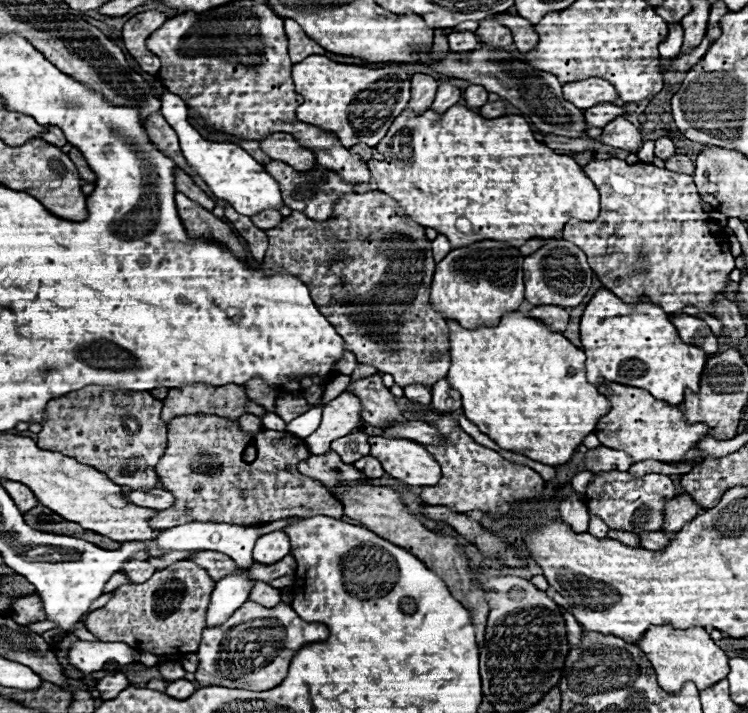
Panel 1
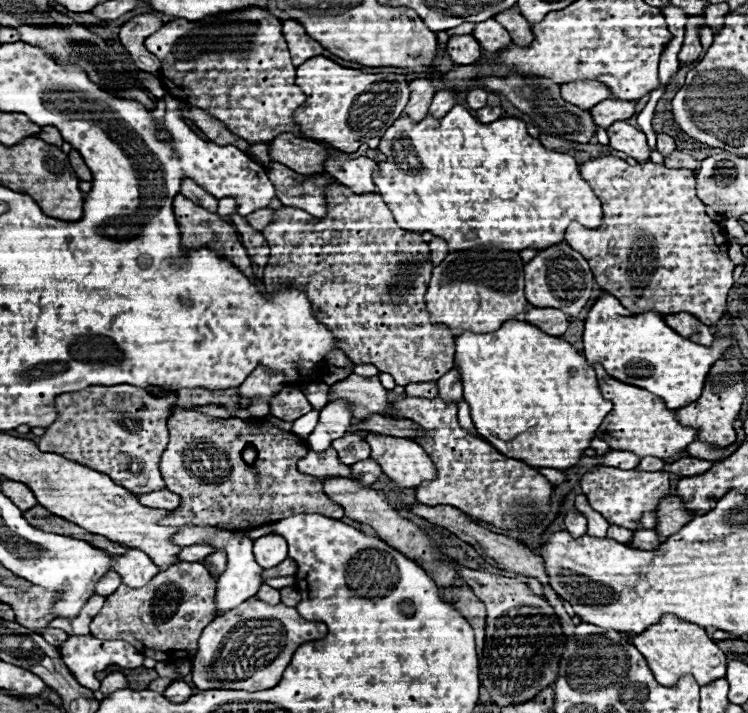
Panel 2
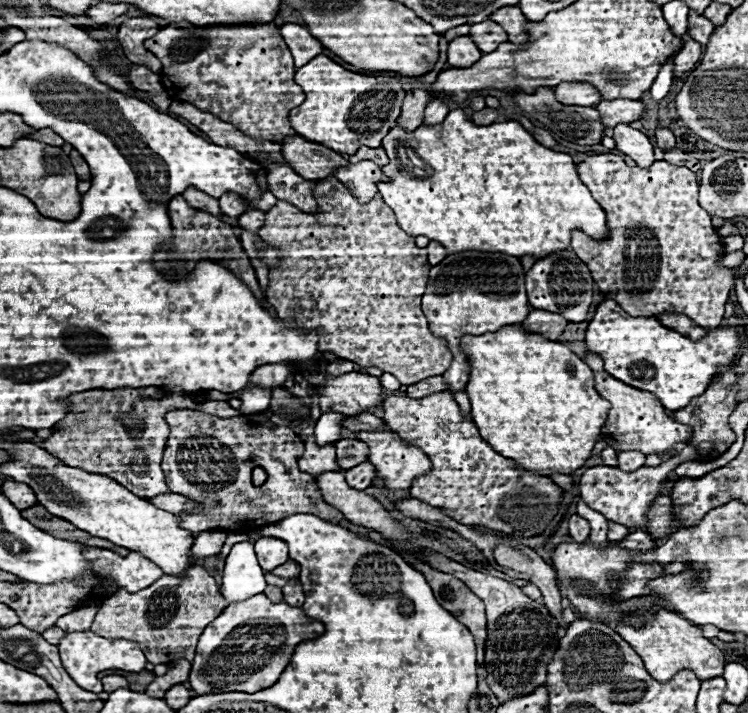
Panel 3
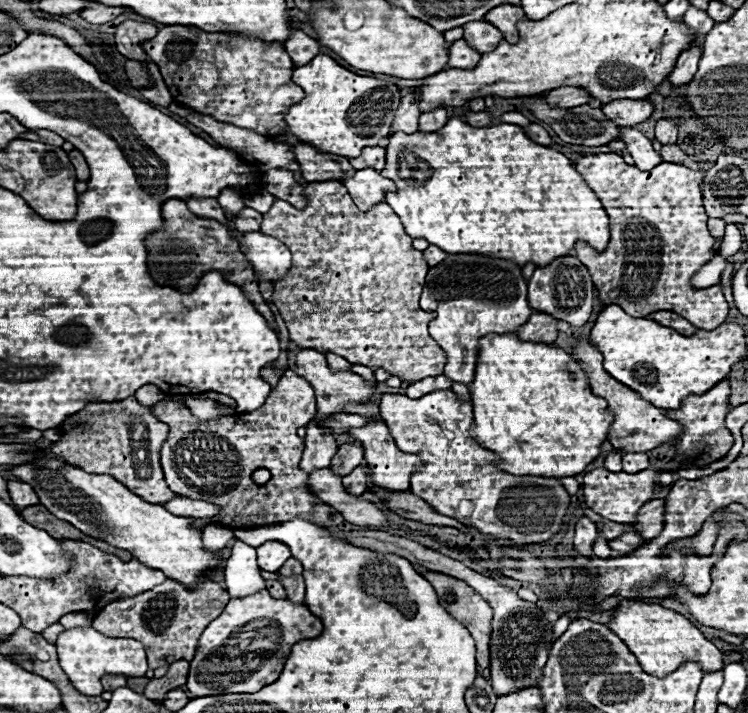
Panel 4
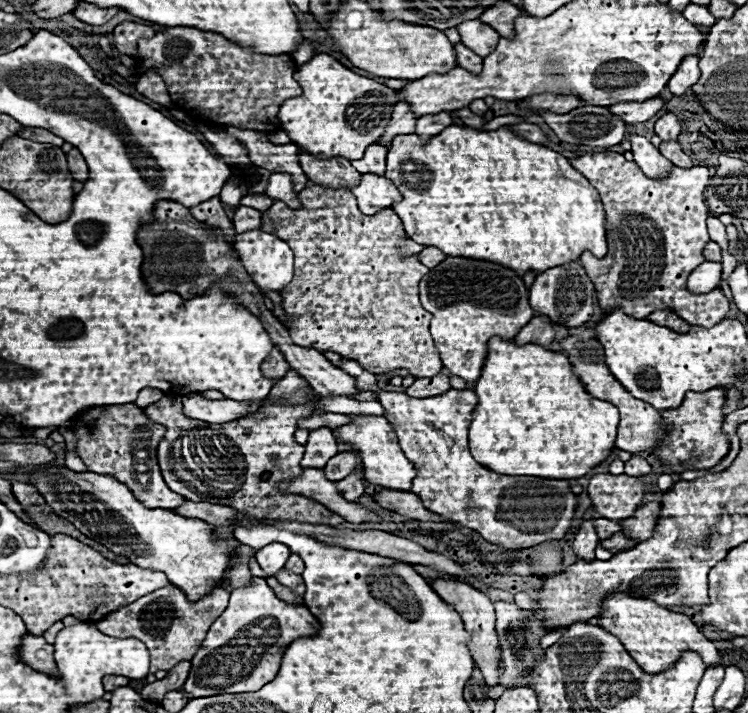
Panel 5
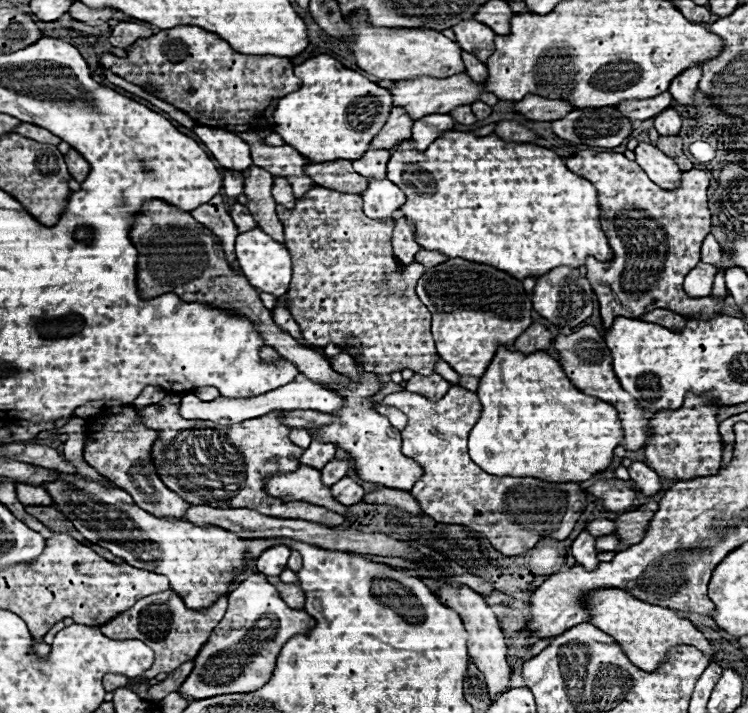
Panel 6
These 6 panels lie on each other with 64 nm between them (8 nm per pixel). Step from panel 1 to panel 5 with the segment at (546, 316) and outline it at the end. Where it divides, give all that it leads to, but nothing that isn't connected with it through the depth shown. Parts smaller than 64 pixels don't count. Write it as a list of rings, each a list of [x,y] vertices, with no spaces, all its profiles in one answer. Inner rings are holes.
[[[534,316],[530,320],[530,324],[526,324],[514,336],[514,340],[518,340],[518,344],[540,344],[540,346],[548,346],[554,340],[552,320],[546,318],[546,316]]]

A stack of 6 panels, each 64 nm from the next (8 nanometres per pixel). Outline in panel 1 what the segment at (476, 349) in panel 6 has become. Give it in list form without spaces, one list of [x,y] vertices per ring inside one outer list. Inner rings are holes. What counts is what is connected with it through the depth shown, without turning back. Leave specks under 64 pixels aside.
[[[478,242],[466,248],[454,248],[444,260],[436,264],[430,302],[444,318],[456,320],[464,328],[498,324],[500,316],[510,310],[518,310],[524,300],[522,260],[518,248],[500,246],[498,242]],[[446,380],[432,386],[432,404],[436,412],[454,412],[460,408],[460,394],[450,388]]]

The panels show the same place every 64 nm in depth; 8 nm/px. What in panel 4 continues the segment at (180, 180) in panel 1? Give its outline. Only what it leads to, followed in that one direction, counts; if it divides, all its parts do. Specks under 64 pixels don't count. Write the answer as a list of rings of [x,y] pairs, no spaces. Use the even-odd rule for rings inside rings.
[[[188,198],[186,200],[188,208],[196,214],[196,216],[206,216],[206,218],[214,218],[222,224],[226,224],[226,216],[224,210],[220,208],[216,198]]]

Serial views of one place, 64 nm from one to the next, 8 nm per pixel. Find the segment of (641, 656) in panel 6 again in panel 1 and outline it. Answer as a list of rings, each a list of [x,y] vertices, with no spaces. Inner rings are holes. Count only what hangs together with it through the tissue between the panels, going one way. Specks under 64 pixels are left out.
[[[664,624],[658,628],[650,628],[646,632],[646,636],[642,636],[638,646],[650,658],[650,662],[658,674],[658,684],[666,692],[672,692],[672,694],[676,694],[684,682],[694,682],[698,686],[698,690],[706,690],[706,688],[714,686],[716,682],[724,680],[730,672],[728,656],[724,654],[724,650],[720,650],[714,644],[714,640],[710,638],[710,634],[704,628],[680,630],[670,624]]]

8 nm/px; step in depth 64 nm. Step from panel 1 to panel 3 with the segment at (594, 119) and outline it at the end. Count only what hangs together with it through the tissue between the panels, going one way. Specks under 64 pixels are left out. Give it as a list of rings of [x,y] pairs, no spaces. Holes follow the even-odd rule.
[[[602,100],[596,106],[600,114],[600,122],[606,128],[614,128],[616,124],[630,124],[634,120],[640,120],[646,112],[644,104],[640,100]]]

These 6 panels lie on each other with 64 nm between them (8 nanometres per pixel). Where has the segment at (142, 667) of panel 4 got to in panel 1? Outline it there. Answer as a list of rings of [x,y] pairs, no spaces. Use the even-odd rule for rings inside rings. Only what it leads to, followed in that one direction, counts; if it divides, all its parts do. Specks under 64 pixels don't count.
[[[78,640],[68,651],[70,664],[80,670],[84,676],[81,680],[94,688],[97,680],[91,676],[92,672],[102,670],[104,664],[116,662],[120,666],[138,662],[138,650],[130,648],[124,642],[86,642]]]

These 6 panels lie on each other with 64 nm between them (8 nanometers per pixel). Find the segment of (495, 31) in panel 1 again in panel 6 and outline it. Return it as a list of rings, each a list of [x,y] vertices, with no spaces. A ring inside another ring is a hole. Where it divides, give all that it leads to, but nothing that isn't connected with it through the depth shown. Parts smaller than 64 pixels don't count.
[[[462,20],[452,30],[456,34],[460,48],[478,56],[482,62],[486,62],[488,56],[494,52],[496,34],[486,24],[476,20]]]

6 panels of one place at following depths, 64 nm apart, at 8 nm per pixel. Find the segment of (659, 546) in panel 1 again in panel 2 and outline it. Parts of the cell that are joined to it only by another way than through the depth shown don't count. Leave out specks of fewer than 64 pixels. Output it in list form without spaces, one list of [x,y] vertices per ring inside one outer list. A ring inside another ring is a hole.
[[[650,530],[634,532],[634,538],[630,542],[632,548],[640,548],[640,550],[656,550],[660,544],[662,544],[662,538]]]

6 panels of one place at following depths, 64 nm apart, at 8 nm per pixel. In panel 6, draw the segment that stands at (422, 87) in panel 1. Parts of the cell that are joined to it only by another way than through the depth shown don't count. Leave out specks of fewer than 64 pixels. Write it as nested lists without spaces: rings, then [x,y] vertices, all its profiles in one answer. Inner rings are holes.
[[[392,108],[388,122],[380,130],[380,134],[374,136],[370,148],[392,150],[394,144],[398,144],[398,140],[402,142],[412,136],[412,124],[414,124],[414,120],[410,120],[410,116],[406,116],[404,108]]]

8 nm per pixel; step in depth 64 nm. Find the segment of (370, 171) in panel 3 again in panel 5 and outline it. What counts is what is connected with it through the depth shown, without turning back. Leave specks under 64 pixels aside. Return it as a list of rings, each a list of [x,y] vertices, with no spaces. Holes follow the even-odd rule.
[[[362,174],[358,186],[352,188],[352,194],[364,214],[376,214],[382,208],[390,208],[394,200],[402,200],[402,194],[390,180],[374,174]]]

